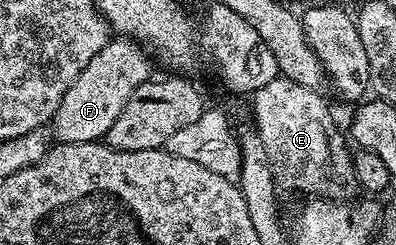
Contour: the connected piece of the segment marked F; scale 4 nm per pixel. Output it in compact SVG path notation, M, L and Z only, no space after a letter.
M127 38L109 39L108 44L102 46L102 50L98 50L98 54L94 54L94 58L90 58L90 62L86 62L82 74L78 74L78 78L74 78L70 90L66 90L66 94L62 94L62 102L50 121L51 135L62 144L81 144L82 142L95 144L103 141L107 137L110 126L114 126L114 118L118 118L118 114L122 114L122 106L126 106L126 102L130 102L130 94L134 94L134 90L138 90L138 86L142 86L149 80L147 59L149 60L149 57L146 55L145 49L137 41Z

